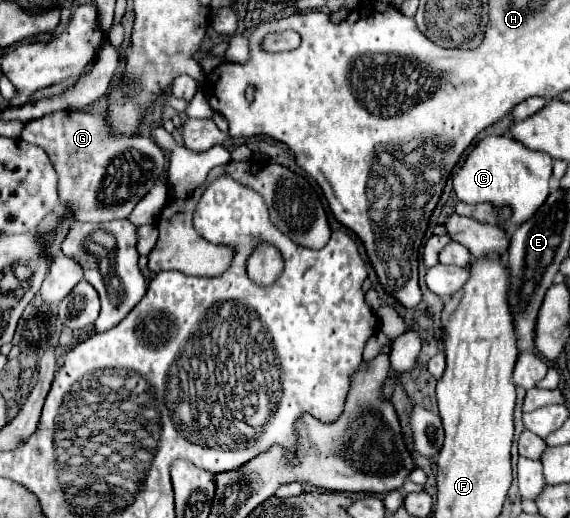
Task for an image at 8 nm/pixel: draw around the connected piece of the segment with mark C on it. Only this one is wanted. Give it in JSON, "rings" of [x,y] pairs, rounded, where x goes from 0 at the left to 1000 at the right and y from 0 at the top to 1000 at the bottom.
{"rings":[[[860,261],[846,268],[796,342],[796,369],[814,392],[860,392],[863,400],[891,400],[895,431],[916,434],[954,396],[965,376],[968,303],[933,292],[895,261]]]}

